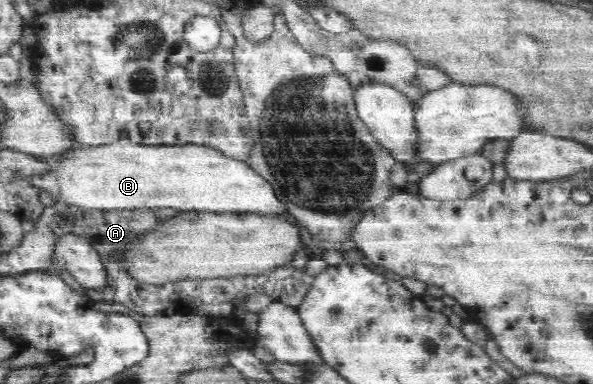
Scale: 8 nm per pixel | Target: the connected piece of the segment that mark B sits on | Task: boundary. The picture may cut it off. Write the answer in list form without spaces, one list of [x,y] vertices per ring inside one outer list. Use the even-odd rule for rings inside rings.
[[[121,139],[113,144],[75,149],[64,154],[60,165],[49,174],[39,175],[34,185],[48,191],[53,200],[101,210],[169,206],[179,212],[273,215],[288,210],[271,183],[247,160],[231,158],[218,148],[199,144],[157,146]]]

